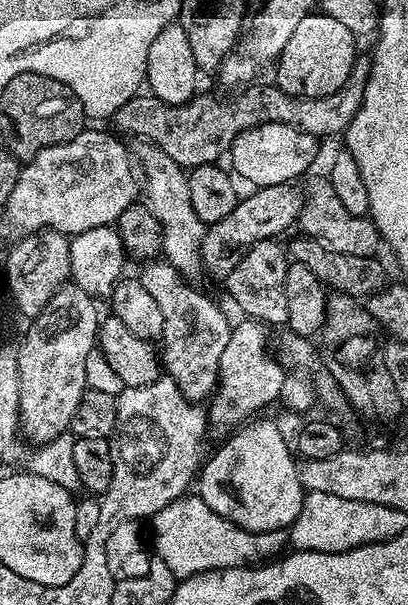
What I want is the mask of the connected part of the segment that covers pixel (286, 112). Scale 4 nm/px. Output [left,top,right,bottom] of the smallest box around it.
[111,56,370,168]

